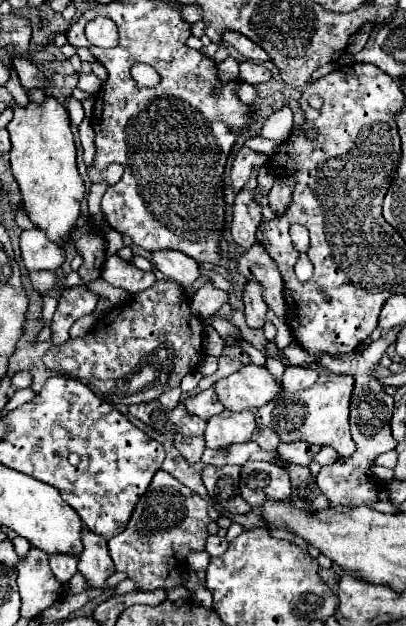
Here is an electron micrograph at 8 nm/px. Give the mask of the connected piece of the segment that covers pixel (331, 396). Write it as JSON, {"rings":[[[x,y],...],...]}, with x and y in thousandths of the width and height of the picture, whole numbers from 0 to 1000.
{"rings":[[[788,597],[788,604],[768,620],[754,620],[744,626],[695,626],[695,633],[635,652],[626,700],[645,690],[645,684],[665,684],[690,696],[695,706],[754,706],[754,709],[813,712],[842,732],[867,728],[877,719],[877,709],[857,684],[857,649],[862,649],[867,613],[872,613],[867,601]]]}

